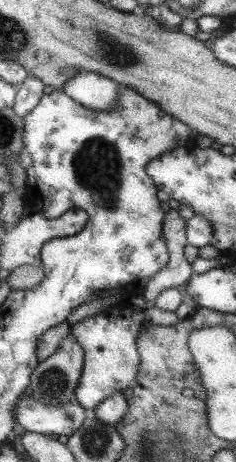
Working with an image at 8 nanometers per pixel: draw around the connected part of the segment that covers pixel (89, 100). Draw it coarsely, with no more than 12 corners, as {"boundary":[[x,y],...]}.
{"boundary":[[81,71],[62,91],[76,106],[104,112],[119,87]]}

